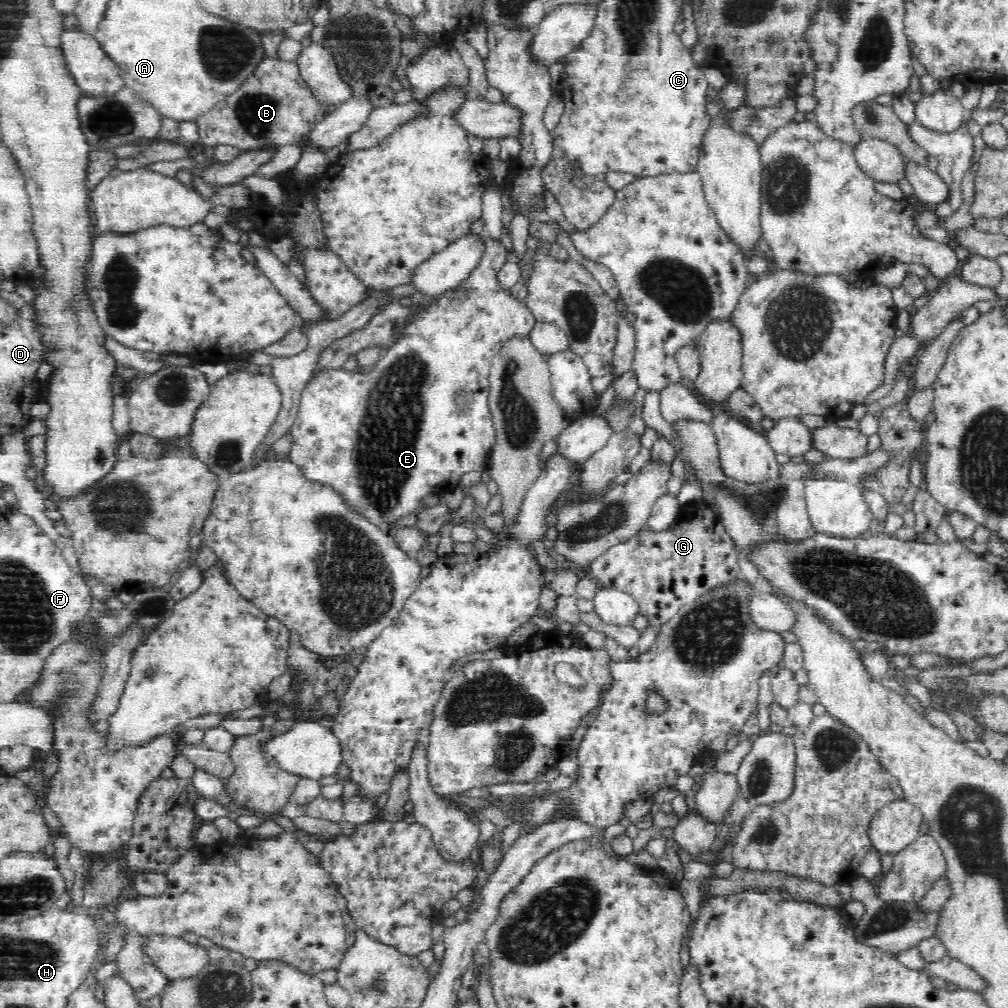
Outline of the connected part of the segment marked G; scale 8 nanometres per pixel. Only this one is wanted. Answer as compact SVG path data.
M690 505L690 508L682 516L678 515L672 526L664 532L650 532L647 526L644 526L628 540L607 548L585 569L602 587L614 588L633 596L639 604L639 612L646 616L652 627L660 628L682 603L693 601L712 587L739 576L737 552L733 549L733 541L722 522L718 522L707 512L698 512L696 507Z

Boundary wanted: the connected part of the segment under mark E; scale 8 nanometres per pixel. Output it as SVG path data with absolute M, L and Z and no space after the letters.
M489 237L485 238L486 251L478 266L456 289L448 290L436 298L426 300L432 302L430 306L425 306L418 319L412 320L410 324L404 326L400 332L400 340L384 350L380 360L372 366L372 371L368 374L354 370L346 372L343 368L336 370L324 370L315 372L310 382L304 387L300 397L298 412L295 414L294 422L288 432L291 439L290 452L287 455L289 461L297 466L299 474L313 482L328 486L335 491L337 496L349 506L359 516L364 517L368 522L379 526L380 524L392 524L398 518L413 513L420 507L420 500L427 494L444 494L452 488L458 486L463 474L471 471L486 470L490 467L490 454L495 444L495 428L493 418L488 404L489 396L489 376L494 355L501 349L502 343L506 342L511 336L528 336L532 325L536 322L534 315L526 304L519 302L509 290L502 290L496 282L496 272L502 268L502 264L507 261L507 251L501 242Z

